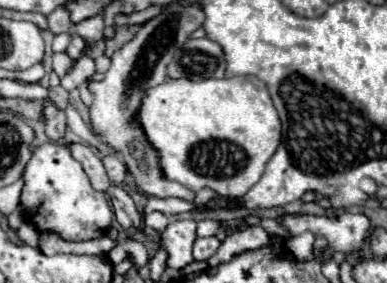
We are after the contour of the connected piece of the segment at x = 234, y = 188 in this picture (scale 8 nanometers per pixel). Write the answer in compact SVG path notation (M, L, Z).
M231 77L231 79L167 79L165 83L145 91L141 107L135 115L147 141L159 153L159 169L165 179L177 181L191 191L205 187L217 195L243 197L261 177L267 161L277 149L281 139L281 121L269 97L267 85L257 77Z

